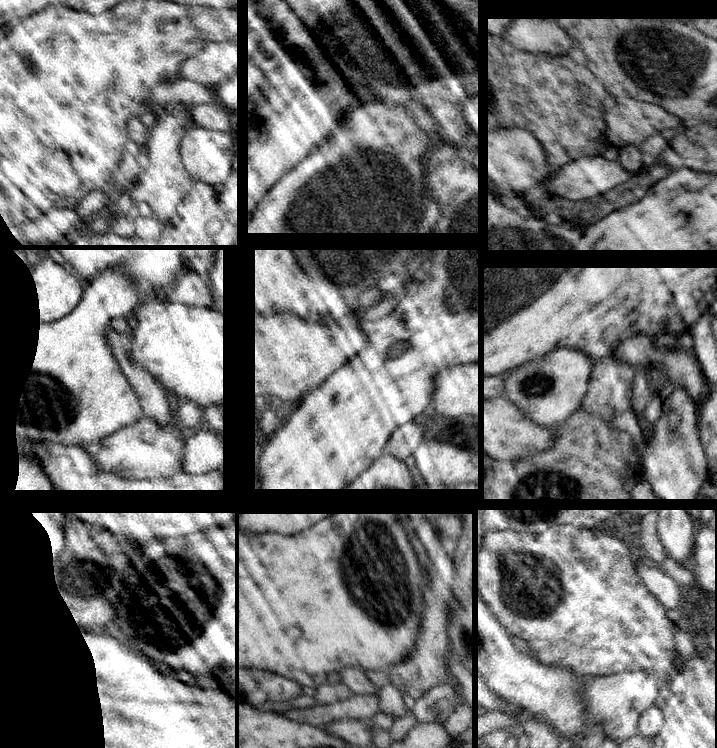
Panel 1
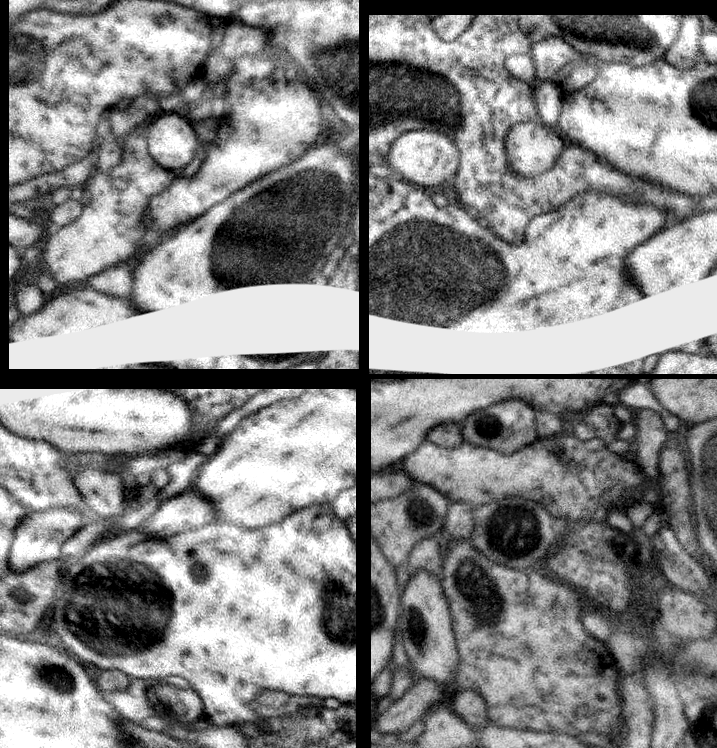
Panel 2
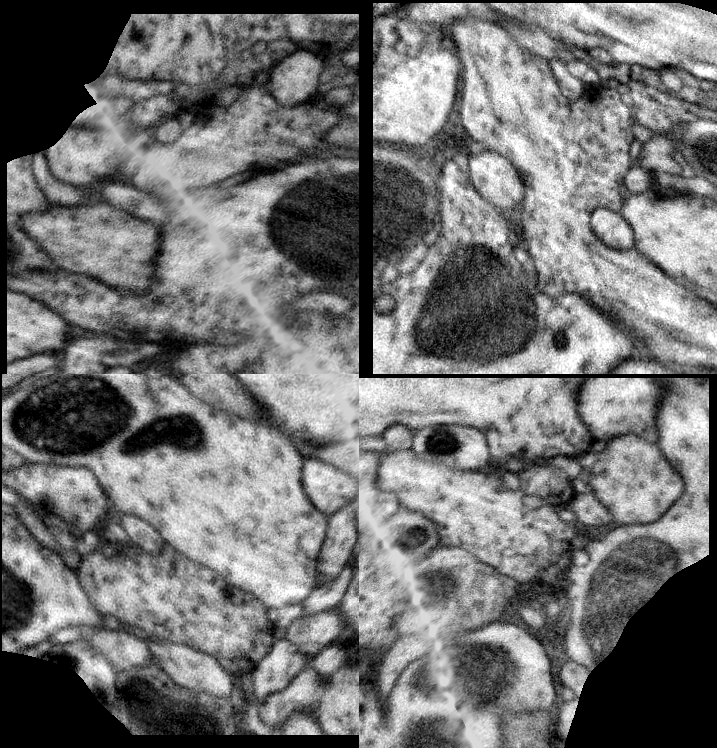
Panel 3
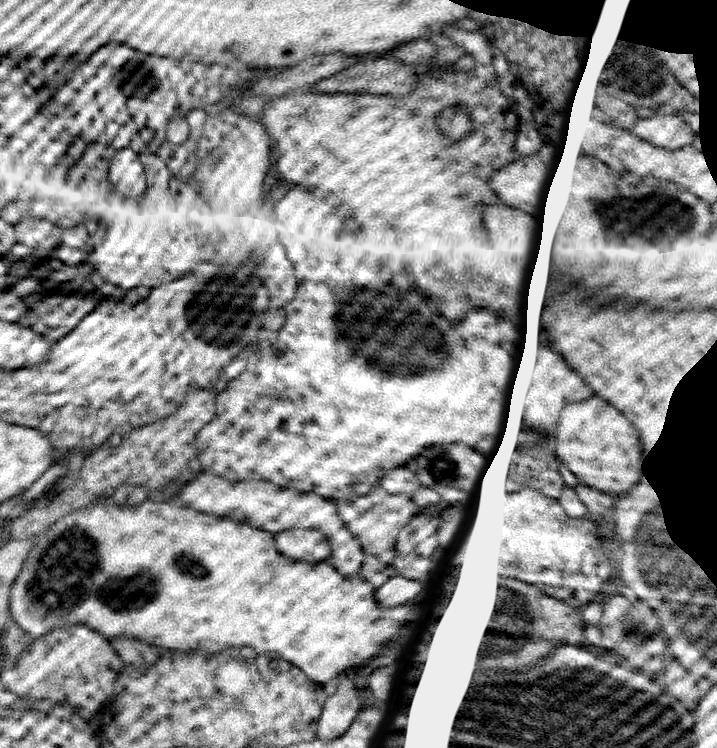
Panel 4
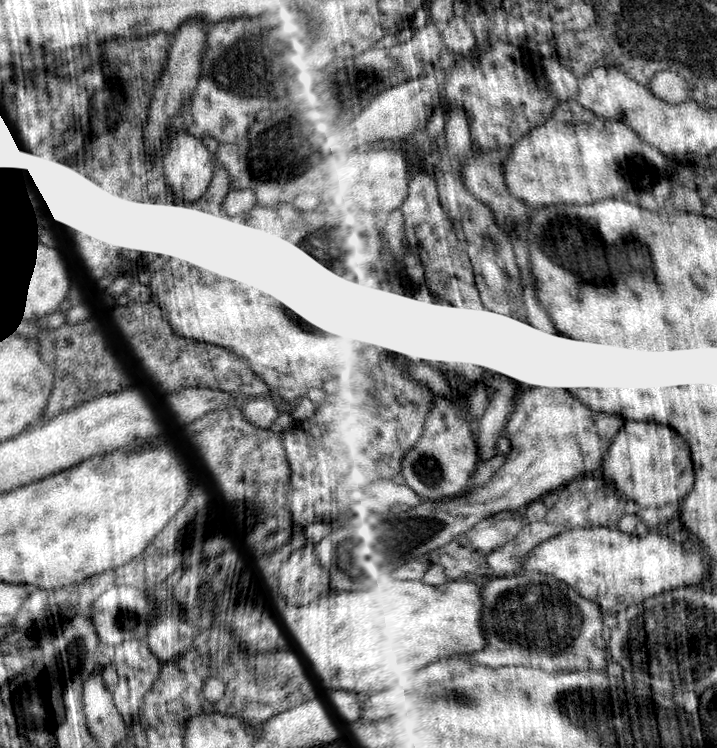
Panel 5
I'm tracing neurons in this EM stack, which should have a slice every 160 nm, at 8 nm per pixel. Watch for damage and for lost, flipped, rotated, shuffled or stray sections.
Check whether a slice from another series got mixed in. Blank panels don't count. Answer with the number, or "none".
none

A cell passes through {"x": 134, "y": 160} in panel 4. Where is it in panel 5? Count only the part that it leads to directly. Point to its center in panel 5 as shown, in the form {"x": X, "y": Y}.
{"x": 190, "y": 169}

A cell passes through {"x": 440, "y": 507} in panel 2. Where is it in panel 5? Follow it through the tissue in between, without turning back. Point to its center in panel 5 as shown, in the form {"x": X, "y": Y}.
{"x": 302, "y": 580}

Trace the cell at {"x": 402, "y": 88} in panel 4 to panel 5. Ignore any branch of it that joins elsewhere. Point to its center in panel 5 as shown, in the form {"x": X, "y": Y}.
{"x": 298, "y": 150}

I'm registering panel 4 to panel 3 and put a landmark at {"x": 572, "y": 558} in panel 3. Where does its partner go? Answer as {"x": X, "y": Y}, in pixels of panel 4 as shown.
{"x": 596, "y": 548}

